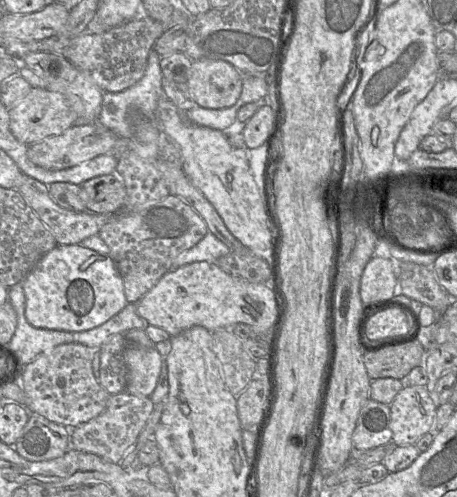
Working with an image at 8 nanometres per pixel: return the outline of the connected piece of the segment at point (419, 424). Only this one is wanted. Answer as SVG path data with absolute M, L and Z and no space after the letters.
M405 385L390 407L390 429L395 446L415 445L425 434L434 430L437 406L424 386Z

